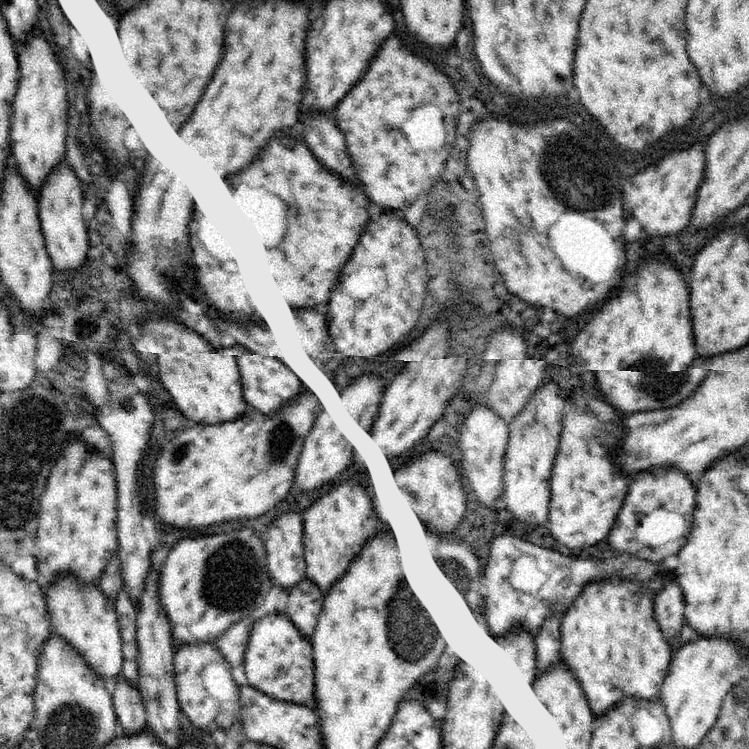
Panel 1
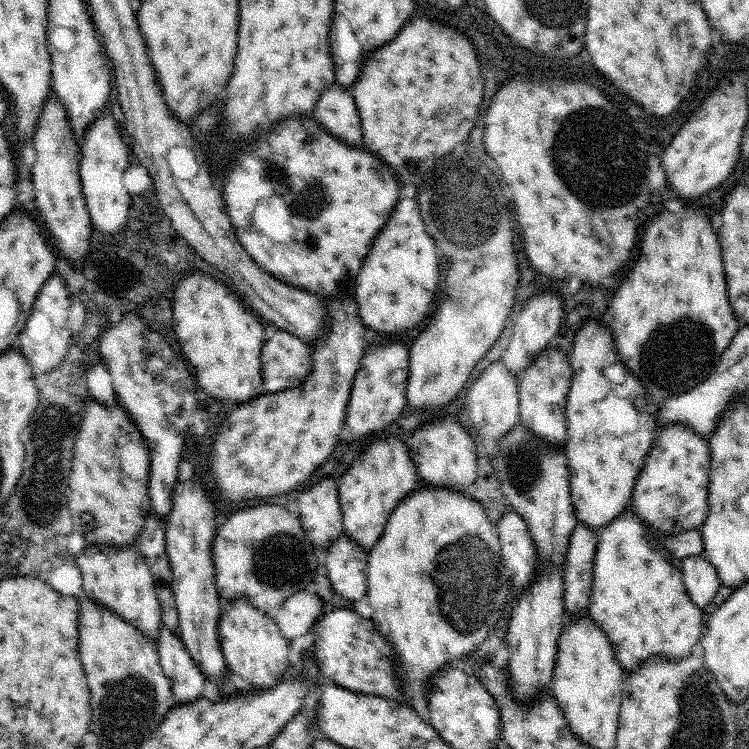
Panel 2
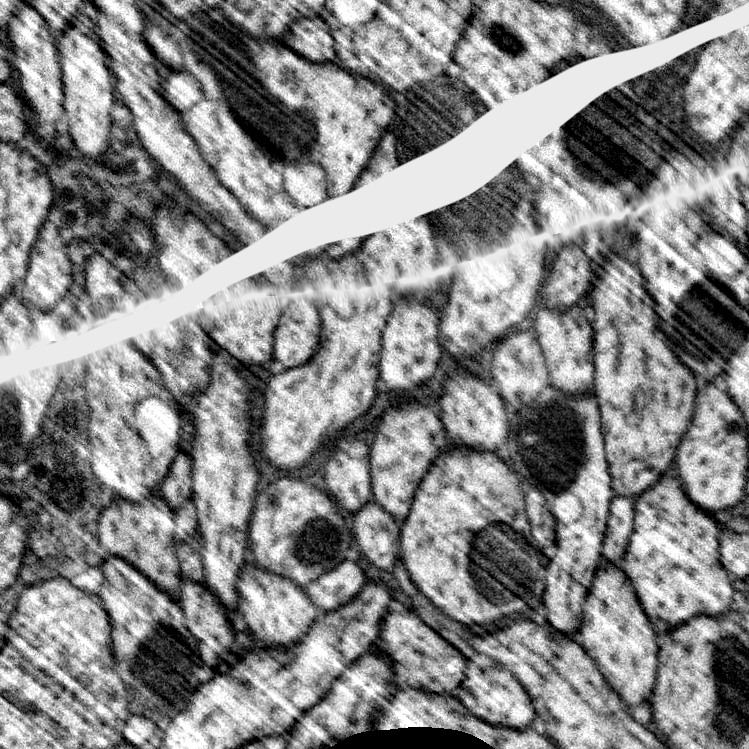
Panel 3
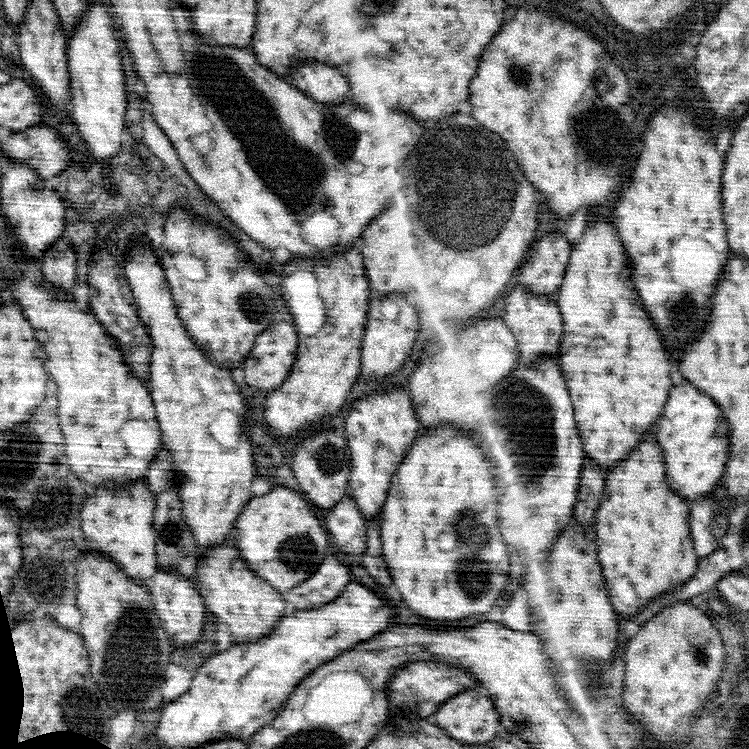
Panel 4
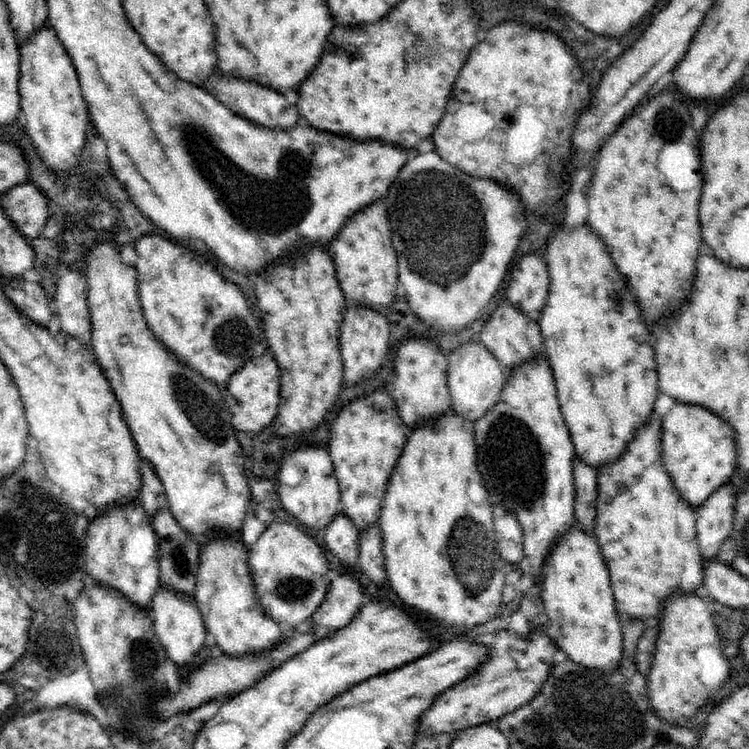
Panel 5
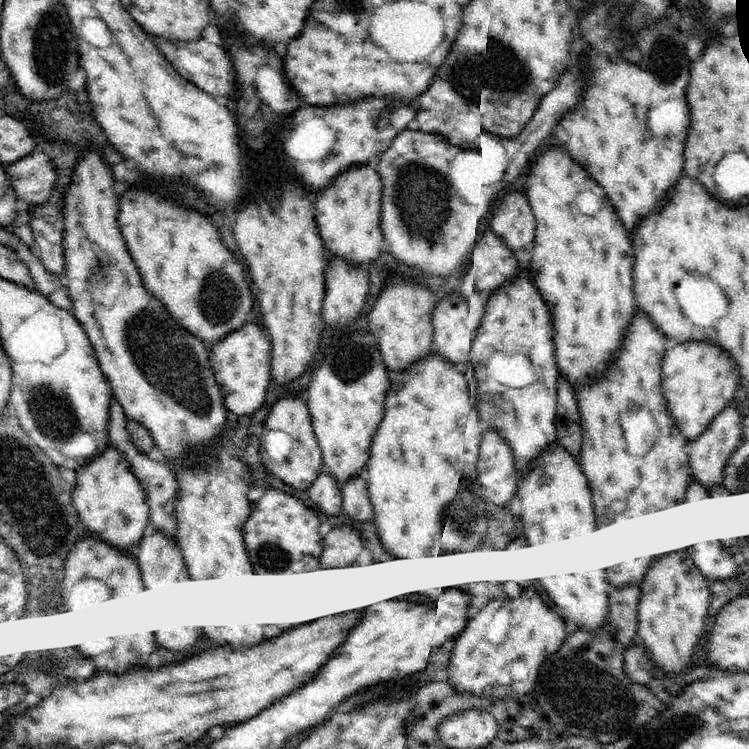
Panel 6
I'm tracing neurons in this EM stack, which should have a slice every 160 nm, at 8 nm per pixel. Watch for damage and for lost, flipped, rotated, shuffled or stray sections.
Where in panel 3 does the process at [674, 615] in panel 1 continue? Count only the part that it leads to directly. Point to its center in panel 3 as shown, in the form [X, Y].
[741, 551]

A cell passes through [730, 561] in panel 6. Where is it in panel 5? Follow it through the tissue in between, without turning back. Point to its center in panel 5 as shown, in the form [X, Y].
[729, 586]

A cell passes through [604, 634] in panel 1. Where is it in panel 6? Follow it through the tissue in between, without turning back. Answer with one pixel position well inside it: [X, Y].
[633, 481]

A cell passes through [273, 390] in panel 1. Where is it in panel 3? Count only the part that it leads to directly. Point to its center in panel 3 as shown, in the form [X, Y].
[298, 338]

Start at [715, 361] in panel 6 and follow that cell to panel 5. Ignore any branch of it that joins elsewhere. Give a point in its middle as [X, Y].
[699, 452]

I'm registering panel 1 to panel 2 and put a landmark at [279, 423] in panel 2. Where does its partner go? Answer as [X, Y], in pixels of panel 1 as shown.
[254, 428]

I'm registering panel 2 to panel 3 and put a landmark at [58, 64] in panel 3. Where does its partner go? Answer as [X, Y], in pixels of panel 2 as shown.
[72, 104]

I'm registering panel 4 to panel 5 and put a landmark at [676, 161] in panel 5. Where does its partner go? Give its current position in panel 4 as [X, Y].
[705, 135]

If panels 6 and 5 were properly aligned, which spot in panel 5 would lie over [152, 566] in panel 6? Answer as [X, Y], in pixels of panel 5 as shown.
[166, 590]

